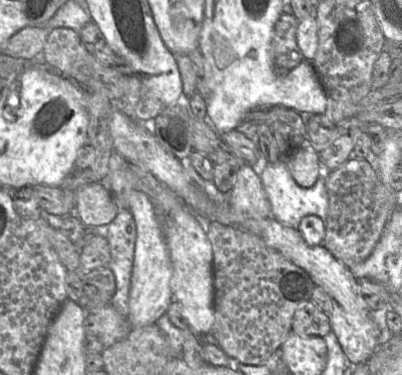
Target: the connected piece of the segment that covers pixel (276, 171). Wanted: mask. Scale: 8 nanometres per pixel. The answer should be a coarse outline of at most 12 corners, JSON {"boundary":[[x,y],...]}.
{"boundary":[[285,159],[251,165],[260,176],[271,214],[298,228],[307,215],[326,221],[329,198],[323,169],[303,188]]}

